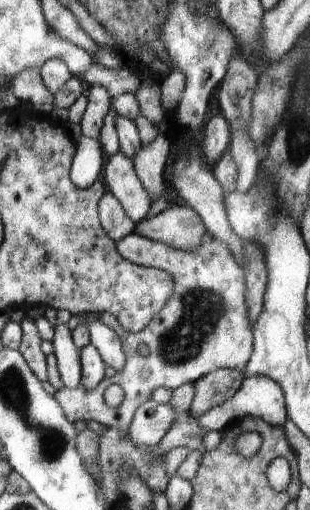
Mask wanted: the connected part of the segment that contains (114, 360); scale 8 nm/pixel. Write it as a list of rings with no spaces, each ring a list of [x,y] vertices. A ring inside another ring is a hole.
[[[85,315],[79,324],[83,324],[89,330],[90,343],[97,349],[106,366],[113,368],[115,372],[123,372],[126,358],[121,341],[115,336],[115,332],[107,324],[103,324],[101,319],[89,320]]]

